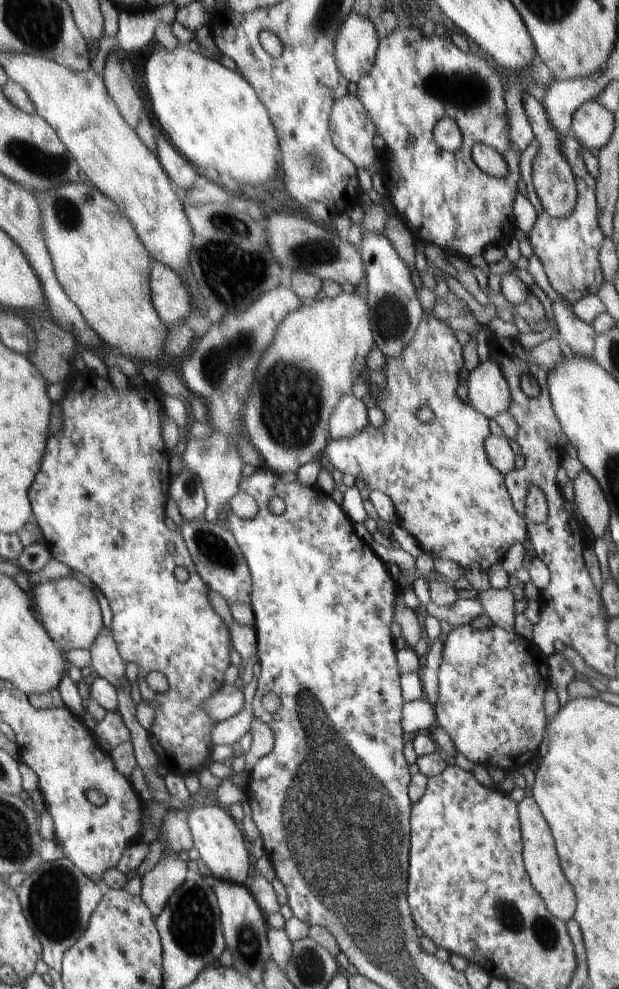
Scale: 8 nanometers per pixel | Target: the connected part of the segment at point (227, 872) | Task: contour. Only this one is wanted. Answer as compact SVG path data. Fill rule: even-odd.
M204 805L194 808L187 816L187 823L193 836L193 846L206 863L210 874L220 881L244 885L252 864L249 844L239 823L236 823L224 806Z

